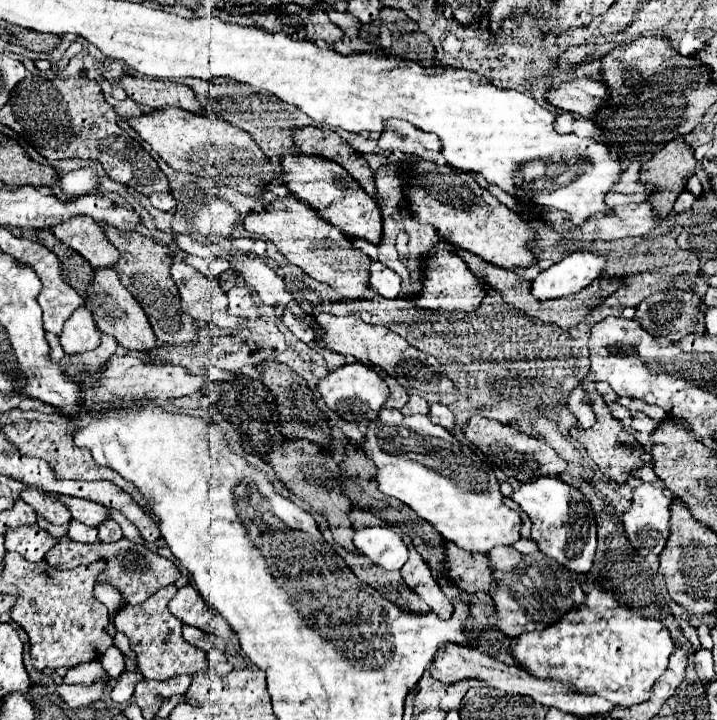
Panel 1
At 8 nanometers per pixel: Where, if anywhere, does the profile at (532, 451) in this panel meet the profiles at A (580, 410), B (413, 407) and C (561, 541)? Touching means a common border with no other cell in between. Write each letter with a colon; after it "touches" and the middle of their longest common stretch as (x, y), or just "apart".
A: apart
B: apart
C: touches (534, 477)

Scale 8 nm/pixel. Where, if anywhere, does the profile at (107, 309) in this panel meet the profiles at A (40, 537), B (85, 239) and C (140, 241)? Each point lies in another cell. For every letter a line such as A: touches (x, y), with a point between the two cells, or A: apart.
A: apart
B: touches (103, 267)
C: touches (131, 294)

